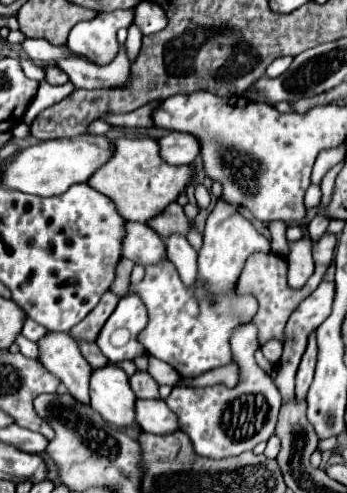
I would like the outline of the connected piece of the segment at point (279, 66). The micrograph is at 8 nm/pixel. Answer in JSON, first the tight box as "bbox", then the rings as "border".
{"bbox":[266,56,292,78],"border":[[[282,56],[282,58],[276,58],[270,66],[268,66],[268,70],[266,70],[266,76],[270,76],[270,78],[274,78],[274,76],[280,76],[282,72],[286,72],[286,68],[290,66],[290,62],[292,62],[292,58],[290,56]]]}

